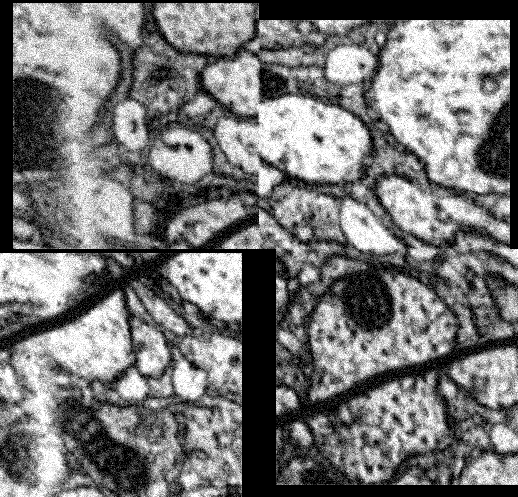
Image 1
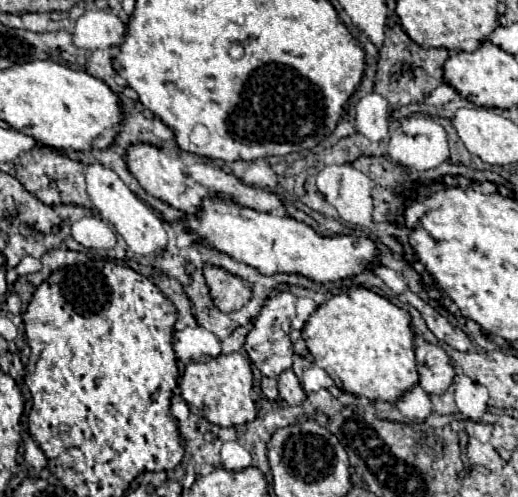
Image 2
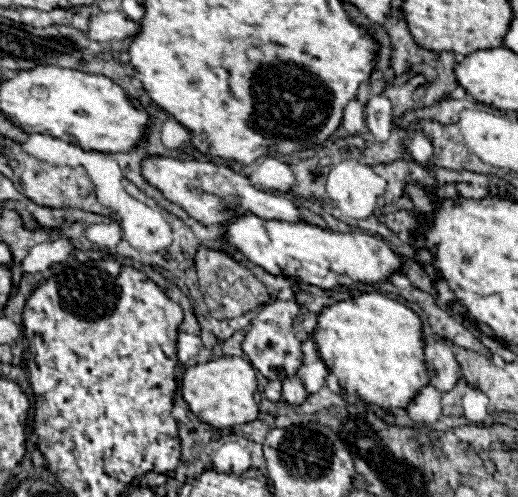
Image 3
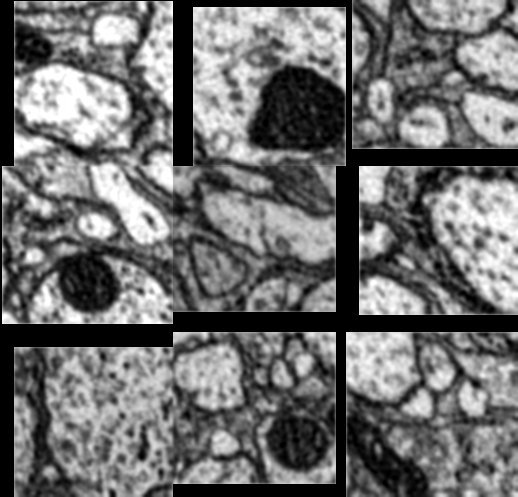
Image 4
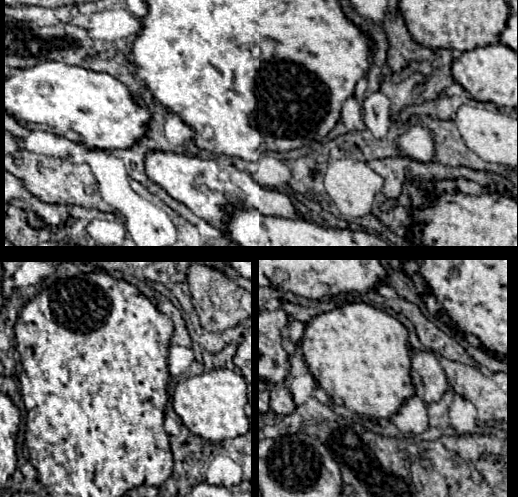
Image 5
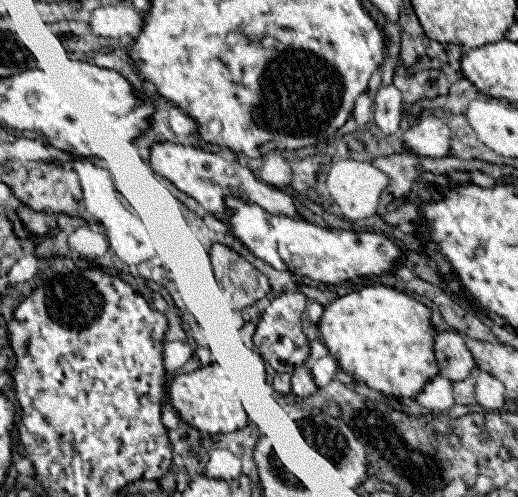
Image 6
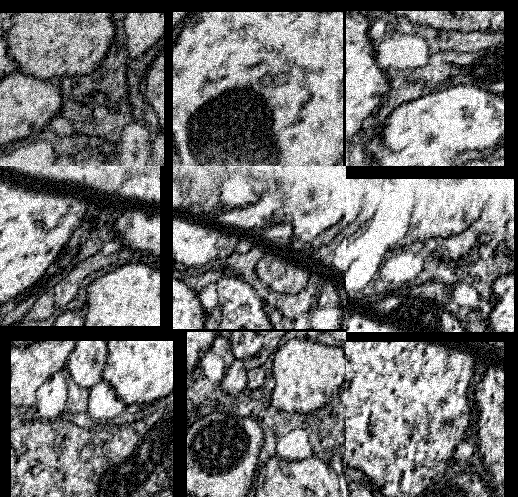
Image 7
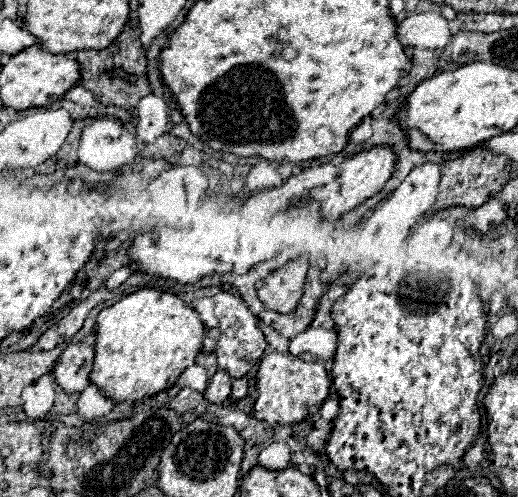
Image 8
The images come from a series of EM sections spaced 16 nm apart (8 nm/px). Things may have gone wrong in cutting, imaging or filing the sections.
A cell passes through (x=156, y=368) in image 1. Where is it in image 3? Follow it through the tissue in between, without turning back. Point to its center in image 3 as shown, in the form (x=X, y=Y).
(x=445, y=372)

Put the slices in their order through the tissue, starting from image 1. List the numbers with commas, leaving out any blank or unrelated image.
1, 2, 8, 4, 7, 6, 5, 3

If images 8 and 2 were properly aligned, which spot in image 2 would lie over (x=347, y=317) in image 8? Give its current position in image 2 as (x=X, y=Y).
(x=162, y=318)

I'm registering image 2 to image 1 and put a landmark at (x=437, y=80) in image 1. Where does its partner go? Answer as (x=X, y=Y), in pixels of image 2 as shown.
(x=184, y=47)

